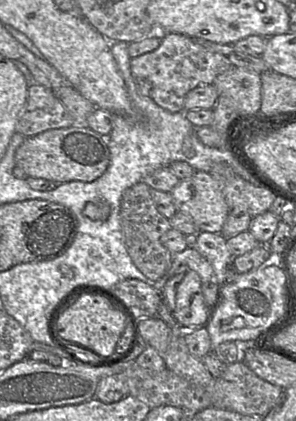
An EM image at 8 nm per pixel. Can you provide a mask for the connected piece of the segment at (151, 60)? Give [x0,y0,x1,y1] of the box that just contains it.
[130,33,234,113]

